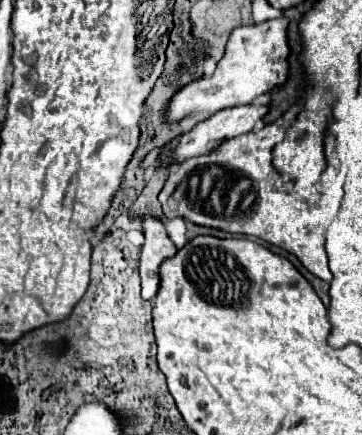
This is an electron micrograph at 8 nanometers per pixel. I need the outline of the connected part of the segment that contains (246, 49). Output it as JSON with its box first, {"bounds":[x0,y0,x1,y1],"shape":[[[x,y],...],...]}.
{"bounds":[167,16,291,122],"shape":[[[281,16],[261,24],[247,24],[247,26],[235,28],[227,42],[225,56],[217,64],[215,74],[209,80],[199,78],[187,84],[183,90],[179,90],[169,102],[167,118],[173,122],[173,120],[183,120],[185,116],[197,114],[197,112],[215,114],[223,108],[251,104],[257,96],[283,86],[289,80],[287,60],[291,54],[291,48],[287,42],[287,26],[289,26],[289,18]]]}

